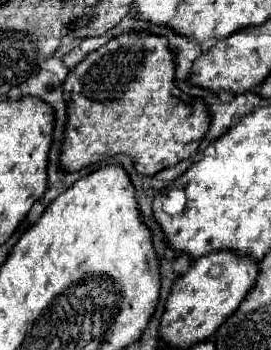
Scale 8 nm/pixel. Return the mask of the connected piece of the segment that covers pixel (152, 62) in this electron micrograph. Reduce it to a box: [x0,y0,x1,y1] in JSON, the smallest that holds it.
[59,31,209,177]

